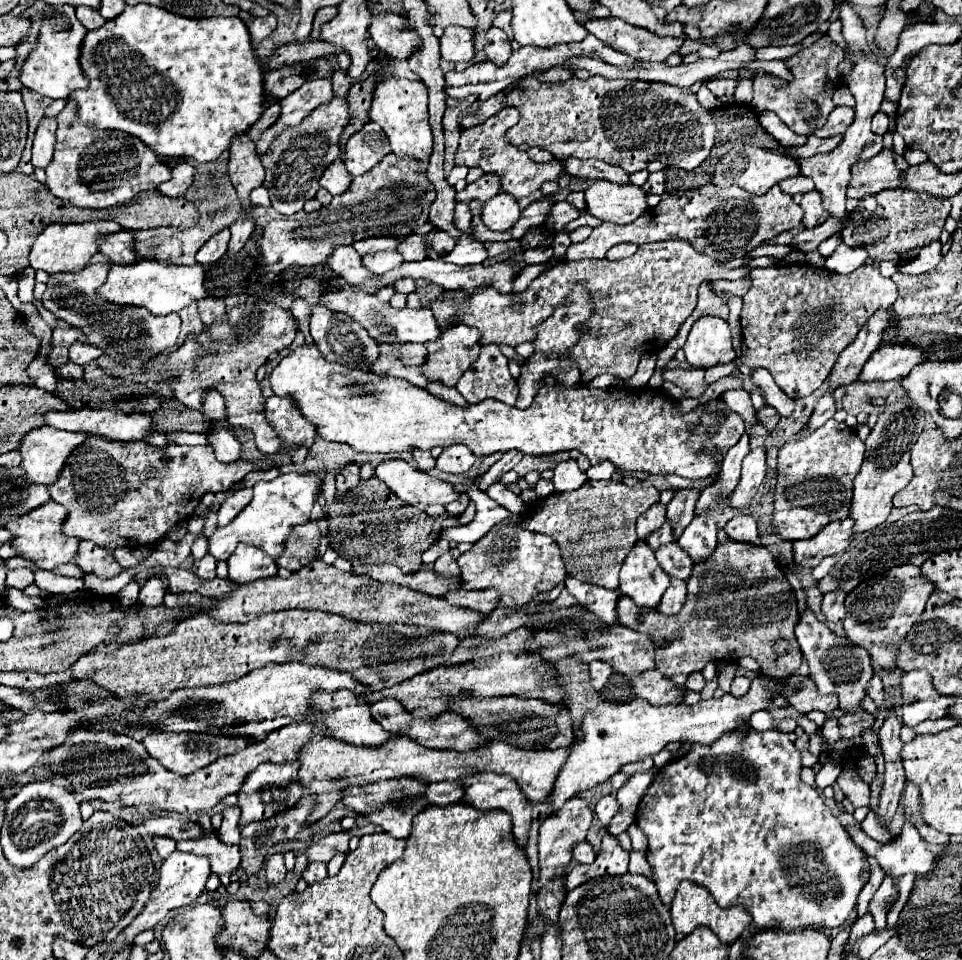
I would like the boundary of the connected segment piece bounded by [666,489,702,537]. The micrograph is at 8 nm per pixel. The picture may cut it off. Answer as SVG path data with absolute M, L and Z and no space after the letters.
M676 489L672 501L666 505L666 517L674 525L676 537L680 537L682 529L692 521L694 517L694 503L698 501L702 489Z

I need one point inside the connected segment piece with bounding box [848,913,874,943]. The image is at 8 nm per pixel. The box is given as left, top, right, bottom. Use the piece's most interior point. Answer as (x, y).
(864, 925)

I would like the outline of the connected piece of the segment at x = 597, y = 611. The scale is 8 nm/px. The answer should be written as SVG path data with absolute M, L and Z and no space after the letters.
M566 577L566 589L568 593L588 609L592 615L596 615L600 621L612 625L616 621L616 601L618 601L618 591L608 591L598 585L588 585L584 581L578 581L574 577Z

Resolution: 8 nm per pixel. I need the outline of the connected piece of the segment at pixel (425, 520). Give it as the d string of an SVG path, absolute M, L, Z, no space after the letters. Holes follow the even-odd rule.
M376 477L360 481L354 489L346 491L344 495L336 495L330 505L338 505L338 503L352 505L352 513L328 517L328 535L326 535L328 547L334 549L340 557L348 559L352 565L356 565L356 561L360 561L360 565L392 563L392 565L404 569L404 573L416 573L422 567L422 561L420 561L422 551L426 551L440 537L442 515L430 517L424 511L402 503ZM368 505L400 505L400 507L372 511L372 509L368 509ZM418 513L420 513L420 521L416 521Z

